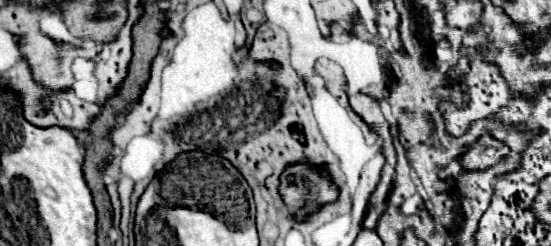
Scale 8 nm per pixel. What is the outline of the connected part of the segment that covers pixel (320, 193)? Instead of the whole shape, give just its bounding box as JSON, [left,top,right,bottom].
[280,165,338,219]

